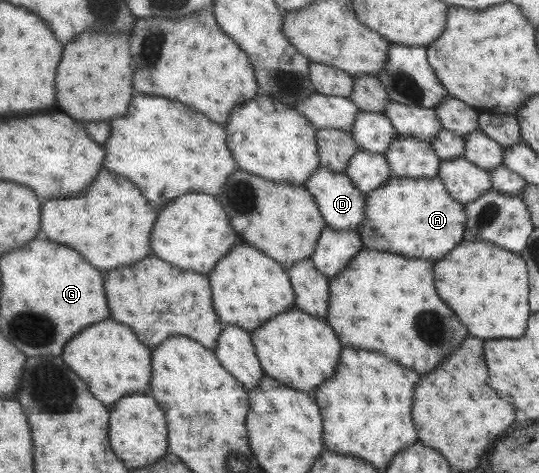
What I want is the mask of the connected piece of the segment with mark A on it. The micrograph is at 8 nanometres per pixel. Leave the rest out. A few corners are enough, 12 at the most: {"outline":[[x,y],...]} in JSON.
{"outline":[[439,176],[366,194],[368,249],[436,262],[464,240]]}

